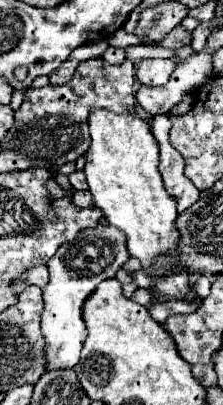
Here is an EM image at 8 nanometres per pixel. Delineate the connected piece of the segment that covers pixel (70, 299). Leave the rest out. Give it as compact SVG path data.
M106 224L82 230L74 240L62 244L56 254L48 260L50 282L42 290L44 314L42 314L42 336L46 340L46 364L48 370L72 368L80 360L80 350L86 340L86 324L82 322L82 302L94 292L94 288L114 278L118 268L130 258L126 248L126 236L122 230Z

